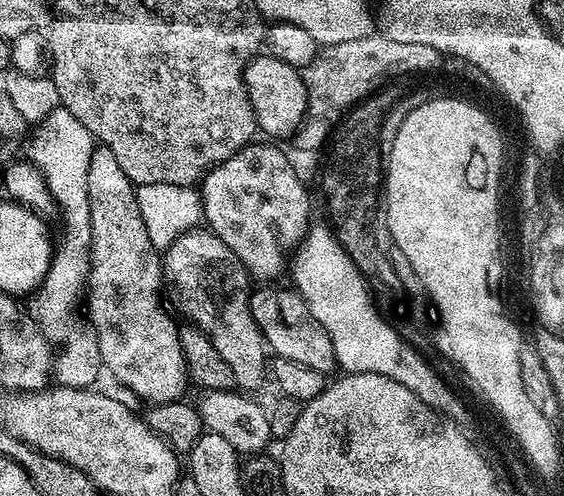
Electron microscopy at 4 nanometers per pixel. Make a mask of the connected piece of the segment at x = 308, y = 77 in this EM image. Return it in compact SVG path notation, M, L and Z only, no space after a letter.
M372 32L360 40L344 40L344 44L322 46L317 56L301 71L306 89L306 115L292 142L302 150L318 150L327 145L334 127L351 113L357 102L374 94L382 85L390 84L392 75L402 71L425 70L438 62L434 50L427 46L402 45L388 40L381 32Z

